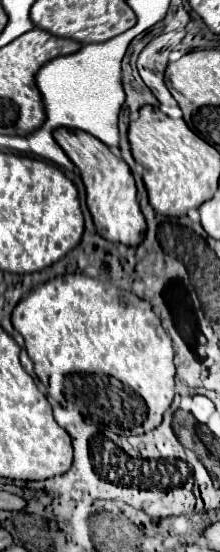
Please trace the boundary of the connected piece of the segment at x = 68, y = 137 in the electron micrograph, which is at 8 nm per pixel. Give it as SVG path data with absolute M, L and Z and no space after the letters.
M59 128L55 140L71 162L81 170L81 178L87 192L87 208L93 216L97 232L109 242L121 242L125 246L139 246L147 232L145 216L137 202L137 186L133 174L123 158L117 158L101 140L81 130Z

